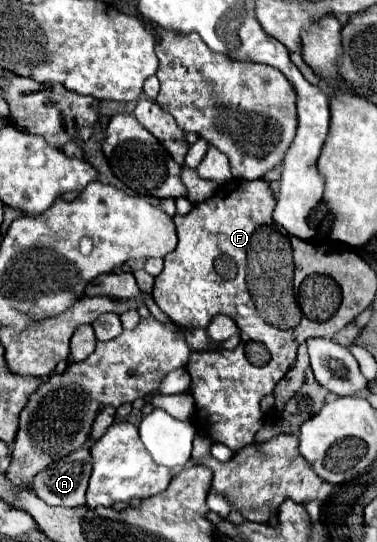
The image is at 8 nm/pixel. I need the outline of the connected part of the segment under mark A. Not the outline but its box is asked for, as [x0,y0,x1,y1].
[33,448,93,506]

